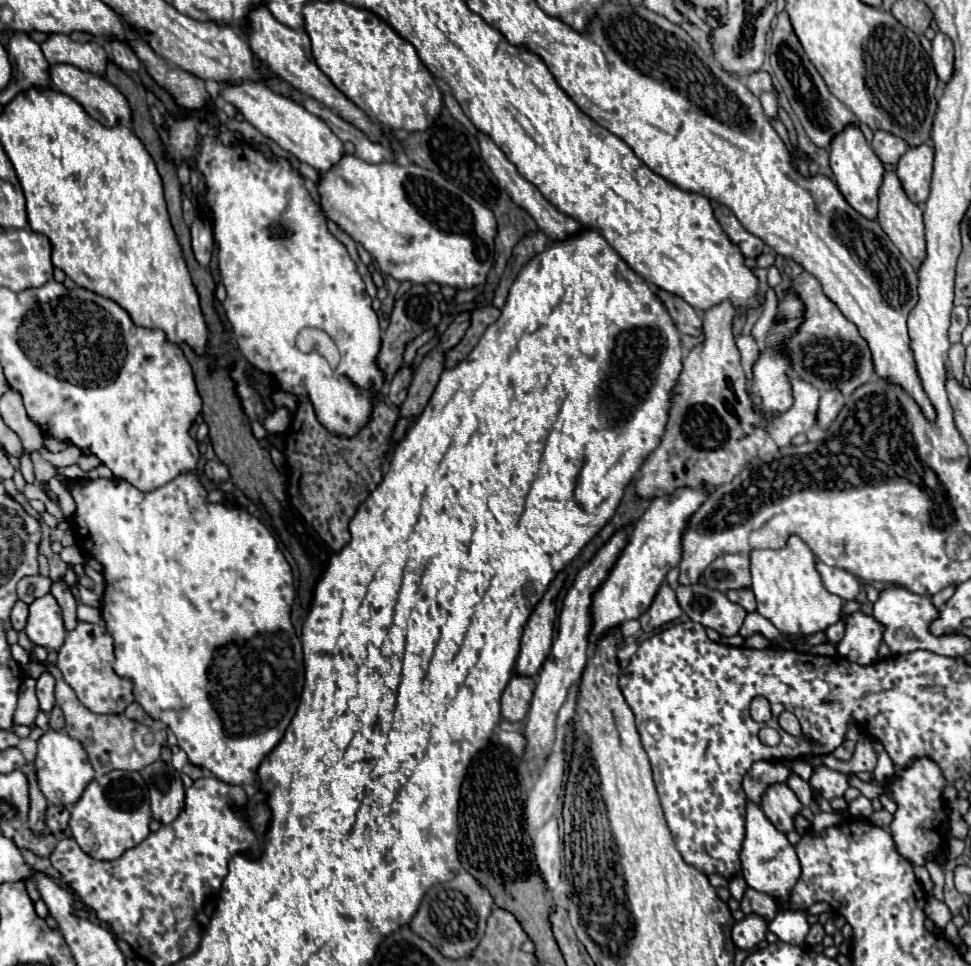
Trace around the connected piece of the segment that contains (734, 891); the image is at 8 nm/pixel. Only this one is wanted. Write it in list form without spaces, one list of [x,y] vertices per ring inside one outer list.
[[[737,874],[737,876],[733,876],[733,878],[729,880],[730,894],[735,900],[741,900],[745,888],[747,888],[747,884],[745,884],[745,878],[743,878],[741,874]]]

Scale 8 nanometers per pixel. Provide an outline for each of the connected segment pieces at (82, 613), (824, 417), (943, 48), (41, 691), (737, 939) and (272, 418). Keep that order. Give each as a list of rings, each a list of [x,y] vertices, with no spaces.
[[[79,604],[77,608],[77,618],[81,622],[101,622],[101,612],[97,608],[91,608],[91,606],[85,606],[85,604]]]
[[[831,390],[821,394],[819,400],[819,410],[817,410],[817,426],[825,430],[837,416],[837,412],[843,408],[843,394],[839,390]]]
[[[937,32],[931,46],[933,46],[931,60],[933,60],[935,72],[937,72],[939,80],[947,82],[953,74],[953,42],[943,32]]]
[[[43,672],[37,680],[37,698],[39,698],[41,710],[49,714],[51,708],[55,706],[55,680],[49,672]]]
[[[757,914],[745,916],[731,930],[733,942],[739,948],[743,948],[743,950],[749,950],[749,948],[757,946],[761,940],[765,940],[765,934],[767,934],[767,920],[761,918],[761,916],[757,916]]]
[[[277,408],[263,421],[263,426],[269,434],[284,434],[291,425],[291,417],[287,408]]]

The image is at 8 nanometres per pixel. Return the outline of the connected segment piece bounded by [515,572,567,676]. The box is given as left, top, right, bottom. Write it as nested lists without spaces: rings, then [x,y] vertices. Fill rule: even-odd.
[[[559,572],[557,578],[549,584],[543,598],[537,602],[537,608],[529,616],[523,638],[521,638],[521,652],[515,664],[515,672],[523,676],[535,676],[539,668],[543,666],[545,658],[551,650],[551,638],[553,638],[553,624],[557,618],[555,612],[555,598],[559,590],[563,588],[567,574]]]

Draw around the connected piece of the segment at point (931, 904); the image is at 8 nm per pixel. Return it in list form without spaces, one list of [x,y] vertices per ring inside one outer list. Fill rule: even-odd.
[[[929,898],[927,906],[925,906],[925,914],[927,914],[939,928],[945,928],[945,924],[953,918],[951,910],[947,908],[947,904],[941,902],[941,900],[935,900],[935,898]]]

